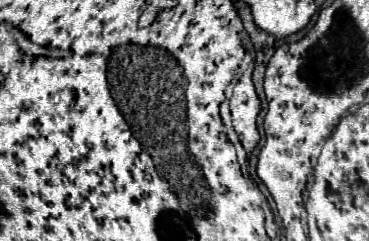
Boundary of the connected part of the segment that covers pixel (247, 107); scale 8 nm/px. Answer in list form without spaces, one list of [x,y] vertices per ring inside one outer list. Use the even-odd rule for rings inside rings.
[[[254,62],[250,68],[240,76],[238,84],[234,86],[234,94],[230,98],[230,112],[232,112],[232,122],[234,130],[245,149],[250,154],[256,142],[258,142],[258,130],[256,130],[256,116],[260,112],[260,102],[256,96],[256,90],[252,82]],[[254,94],[254,96],[252,96]]]

